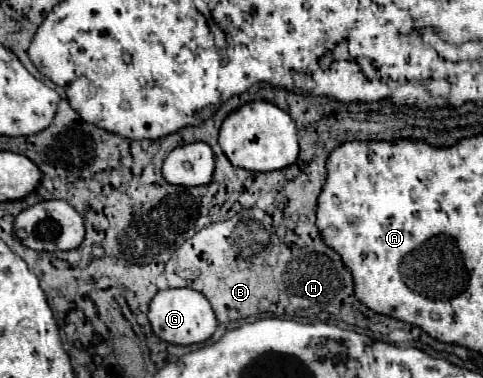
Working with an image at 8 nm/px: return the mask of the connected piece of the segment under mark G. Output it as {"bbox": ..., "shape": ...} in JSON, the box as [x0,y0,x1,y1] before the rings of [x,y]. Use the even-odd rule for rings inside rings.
{"bbox":[149,289,217,345],"shape":[[[165,289],[159,291],[151,303],[149,303],[149,323],[153,327],[153,333],[157,337],[161,337],[167,343],[175,343],[175,345],[191,345],[191,343],[203,343],[207,341],[215,327],[217,327],[217,319],[215,313],[209,305],[209,301],[195,289]]]}

